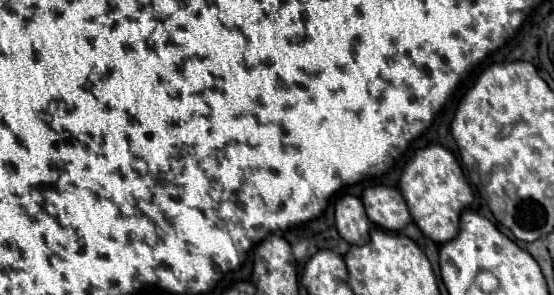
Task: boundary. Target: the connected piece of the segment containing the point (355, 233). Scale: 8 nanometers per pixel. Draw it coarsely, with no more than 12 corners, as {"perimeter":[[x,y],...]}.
{"perimeter":[[354,195],[336,203],[336,229],[350,245],[370,239],[364,205]]}

